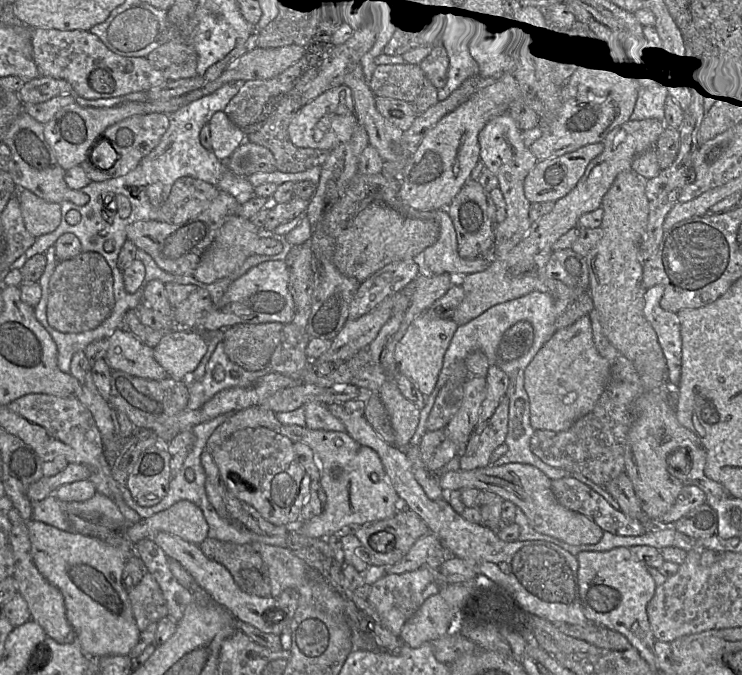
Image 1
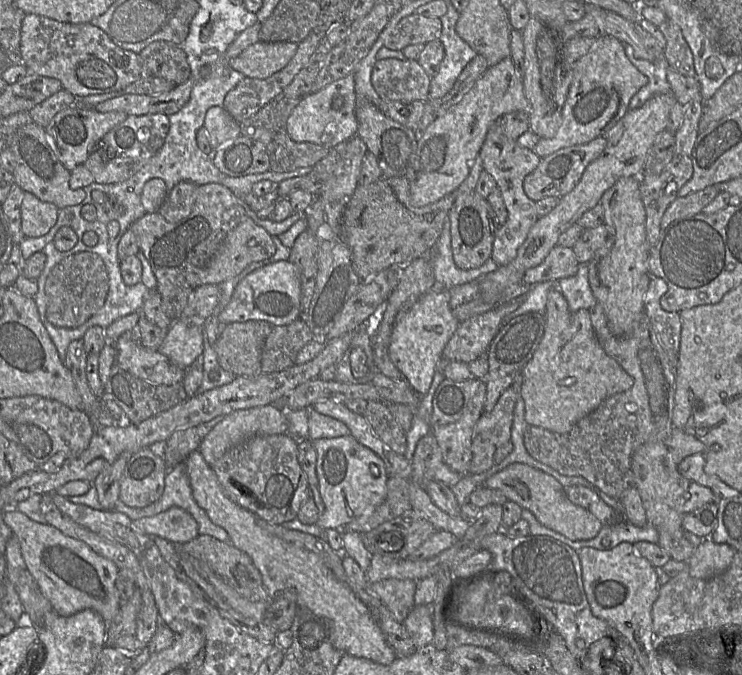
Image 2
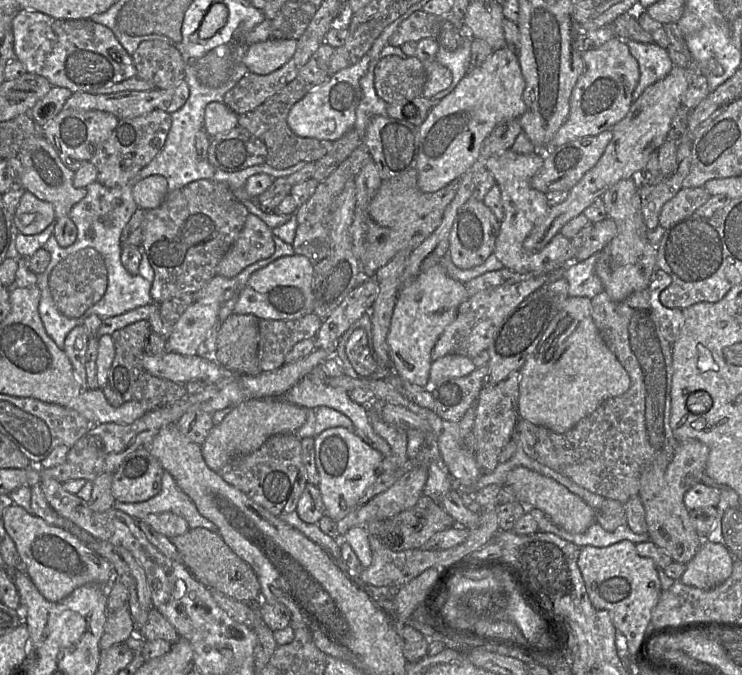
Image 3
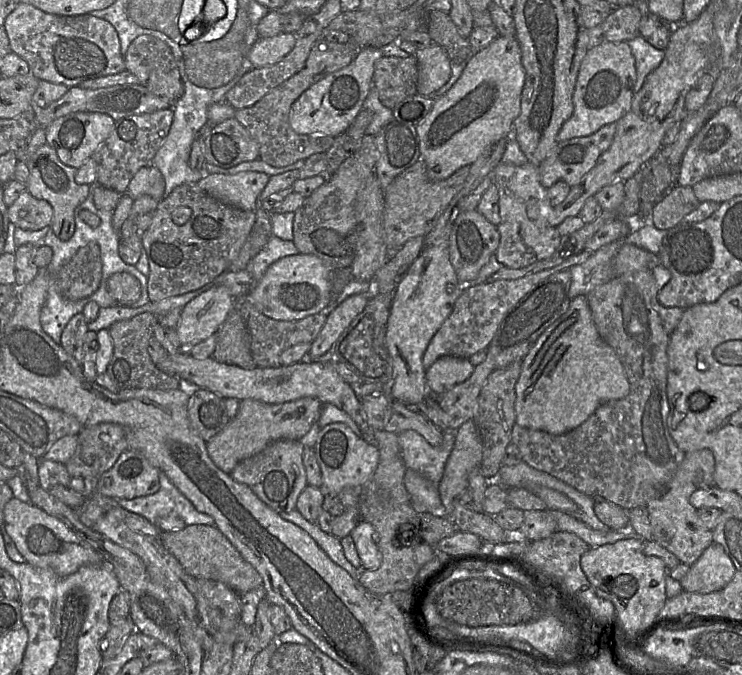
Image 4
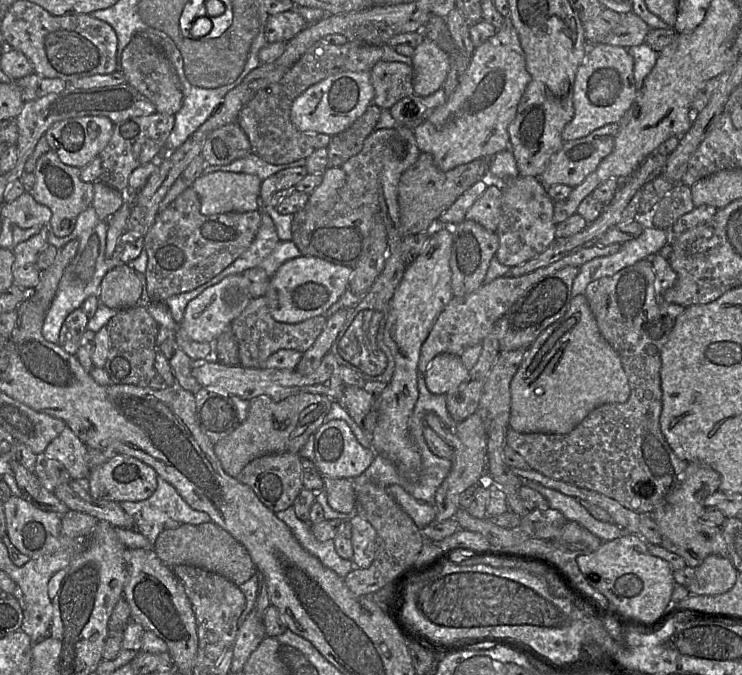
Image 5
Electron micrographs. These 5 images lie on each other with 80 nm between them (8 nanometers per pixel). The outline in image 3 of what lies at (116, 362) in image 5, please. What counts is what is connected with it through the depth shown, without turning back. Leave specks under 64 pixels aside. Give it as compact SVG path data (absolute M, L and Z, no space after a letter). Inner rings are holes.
M141 320L116 330L111 336L115 346L115 357L108 373L108 384L124 402L146 401L151 409L160 409L186 397L185 384L161 379L151 375L142 367L141 361L145 354L145 341L151 333L148 320Z

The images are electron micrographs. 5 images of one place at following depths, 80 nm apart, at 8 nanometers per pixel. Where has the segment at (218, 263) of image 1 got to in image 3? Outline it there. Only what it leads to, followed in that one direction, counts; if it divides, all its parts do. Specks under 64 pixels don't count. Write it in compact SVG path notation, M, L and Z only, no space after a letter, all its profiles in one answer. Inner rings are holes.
M248 214L237 239L217 266L217 275L233 278L275 251L274 234L260 218Z

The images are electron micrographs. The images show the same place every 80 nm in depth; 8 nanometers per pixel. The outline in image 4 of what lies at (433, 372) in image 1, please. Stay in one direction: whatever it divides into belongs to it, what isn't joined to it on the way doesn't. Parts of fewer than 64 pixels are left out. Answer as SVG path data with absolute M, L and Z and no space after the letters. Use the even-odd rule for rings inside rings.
M448 244L427 246L398 284L386 326L385 343L394 362L394 378L389 395L407 406L417 404L428 395L424 353L454 304L464 290L450 262Z

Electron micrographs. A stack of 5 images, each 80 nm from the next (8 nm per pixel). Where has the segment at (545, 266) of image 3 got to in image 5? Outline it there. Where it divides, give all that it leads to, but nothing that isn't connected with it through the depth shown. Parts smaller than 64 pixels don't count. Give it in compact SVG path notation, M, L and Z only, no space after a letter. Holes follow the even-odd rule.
M533 176L509 178L503 183L502 215L497 228L499 247L495 254L498 261L508 267L520 266L544 252L556 238L554 202L541 179Z

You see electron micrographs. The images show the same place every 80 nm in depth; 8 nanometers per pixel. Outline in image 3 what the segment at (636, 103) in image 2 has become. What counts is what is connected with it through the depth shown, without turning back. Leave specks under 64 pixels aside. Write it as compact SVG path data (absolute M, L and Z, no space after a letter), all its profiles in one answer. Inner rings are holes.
M628 39L623 41L627 44L631 55L639 63L639 82L632 94L632 102L634 102L647 87L665 78L674 65L667 50L655 43L641 43Z

